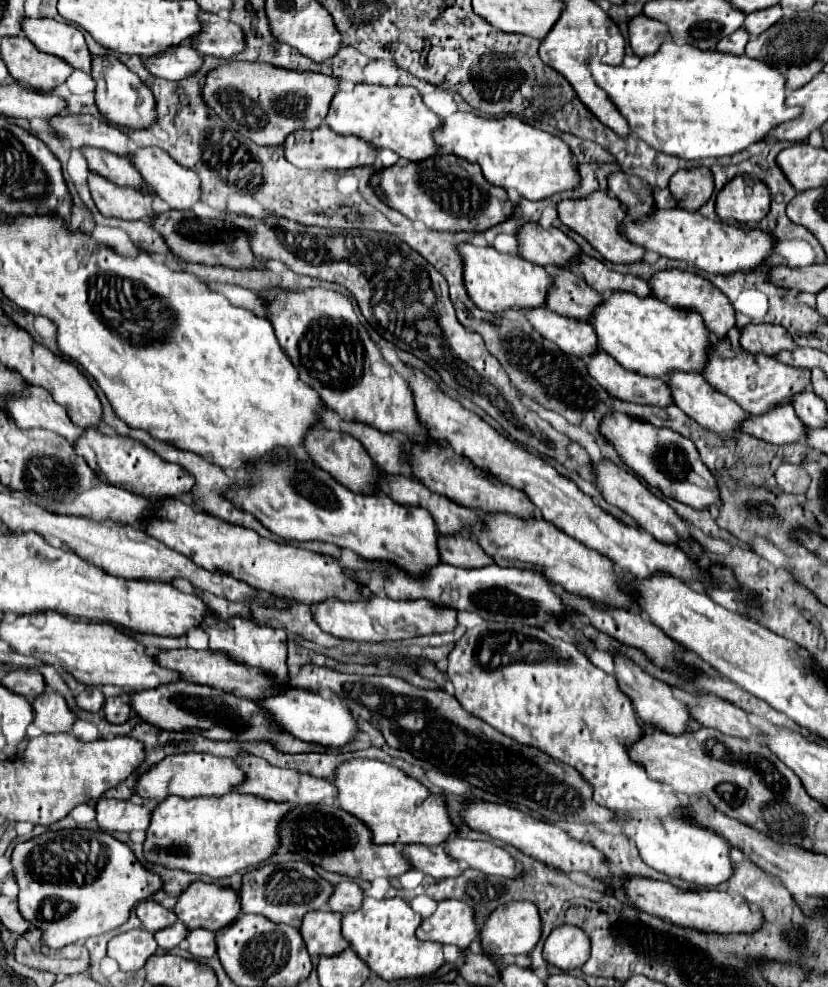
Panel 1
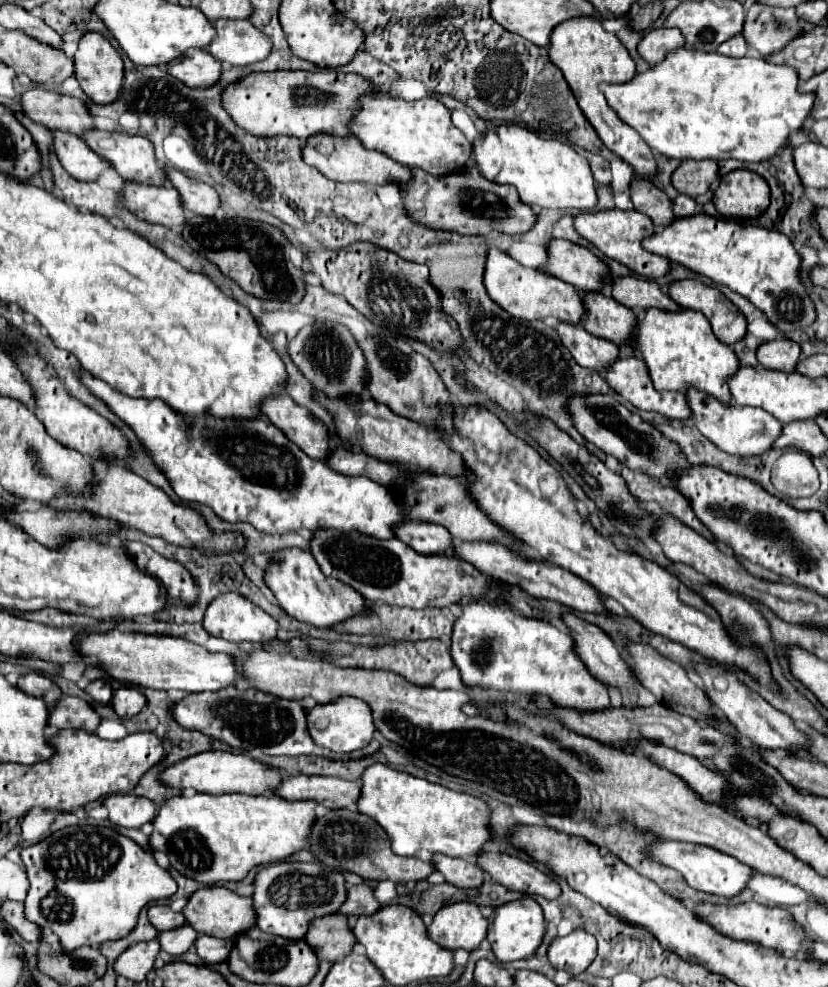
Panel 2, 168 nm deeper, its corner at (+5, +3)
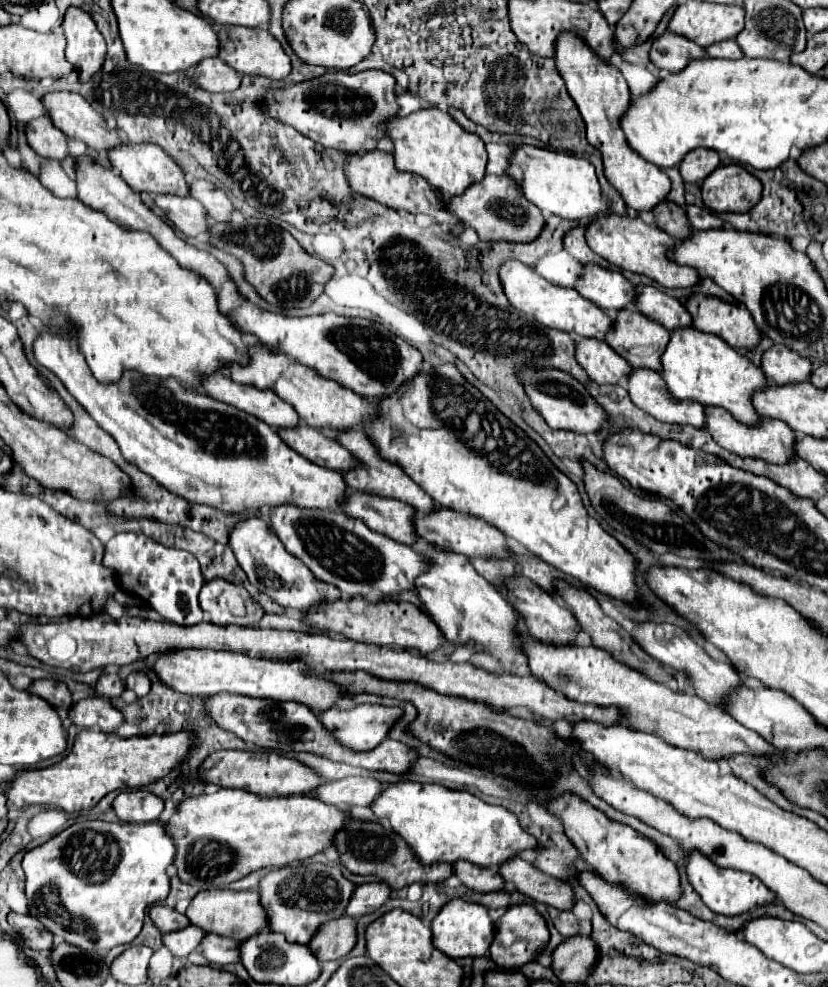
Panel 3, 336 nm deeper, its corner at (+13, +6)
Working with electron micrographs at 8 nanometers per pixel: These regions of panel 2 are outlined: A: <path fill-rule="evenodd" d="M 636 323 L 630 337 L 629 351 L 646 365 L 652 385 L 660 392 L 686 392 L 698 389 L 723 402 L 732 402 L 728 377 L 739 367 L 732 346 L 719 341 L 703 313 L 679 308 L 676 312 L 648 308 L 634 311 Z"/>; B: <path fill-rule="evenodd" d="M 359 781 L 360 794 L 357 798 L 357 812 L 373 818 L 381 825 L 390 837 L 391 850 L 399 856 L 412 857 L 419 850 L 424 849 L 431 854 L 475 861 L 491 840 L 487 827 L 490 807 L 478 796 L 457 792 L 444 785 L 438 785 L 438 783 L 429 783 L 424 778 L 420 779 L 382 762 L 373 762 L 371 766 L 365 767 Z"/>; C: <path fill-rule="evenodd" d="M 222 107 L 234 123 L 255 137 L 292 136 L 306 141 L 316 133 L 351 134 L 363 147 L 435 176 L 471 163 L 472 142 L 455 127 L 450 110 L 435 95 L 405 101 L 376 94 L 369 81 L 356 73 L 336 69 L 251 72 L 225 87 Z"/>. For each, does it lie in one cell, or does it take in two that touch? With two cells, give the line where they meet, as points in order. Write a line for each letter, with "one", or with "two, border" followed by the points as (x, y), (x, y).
A: one
B: one
C: two, border (373, 92), (365, 92), (359, 98), (359, 108), (346, 123), (349, 133)

